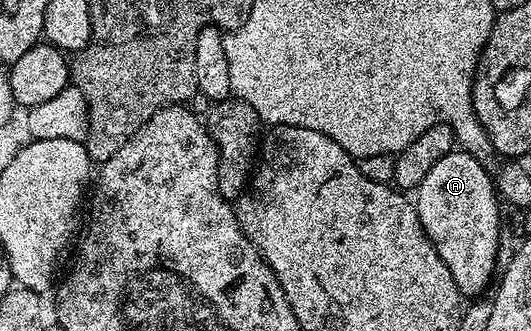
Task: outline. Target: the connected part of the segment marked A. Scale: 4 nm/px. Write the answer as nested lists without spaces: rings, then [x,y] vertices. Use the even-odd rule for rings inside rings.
[[[453,151],[439,159],[438,163],[434,164],[434,167],[427,172],[420,185],[415,188],[414,204],[426,235],[434,243],[442,263],[446,263],[446,267],[450,267],[450,275],[454,275],[454,283],[458,283],[460,294],[468,299],[479,298],[483,294],[480,292],[488,284],[490,284],[489,286],[493,284],[492,273],[497,272],[496,252],[500,246],[501,202],[498,200],[493,174],[485,170],[482,163],[478,163],[478,159],[474,159],[470,154]]]

